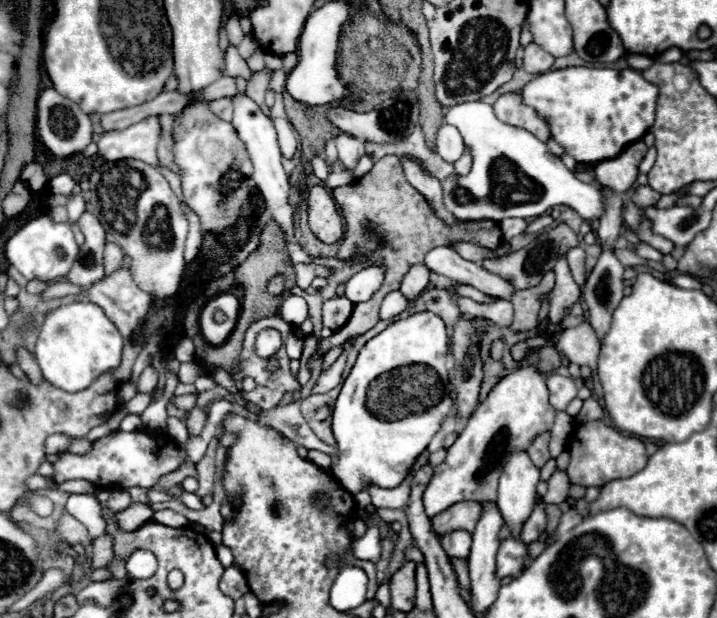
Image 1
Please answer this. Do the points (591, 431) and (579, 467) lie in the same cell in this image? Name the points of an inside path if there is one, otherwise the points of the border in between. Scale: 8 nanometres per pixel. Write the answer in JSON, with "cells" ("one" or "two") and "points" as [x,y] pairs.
{"cells":"one","points":[[590,449]]}

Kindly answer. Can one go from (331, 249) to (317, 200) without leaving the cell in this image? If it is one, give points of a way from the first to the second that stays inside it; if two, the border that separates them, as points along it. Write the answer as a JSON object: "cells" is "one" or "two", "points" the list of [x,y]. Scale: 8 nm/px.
{"cells":"two","points":[[303,201],[307,205],[308,224],[310,230],[312,230],[312,232],[322,242],[325,242],[326,244],[335,244],[340,242]]}

